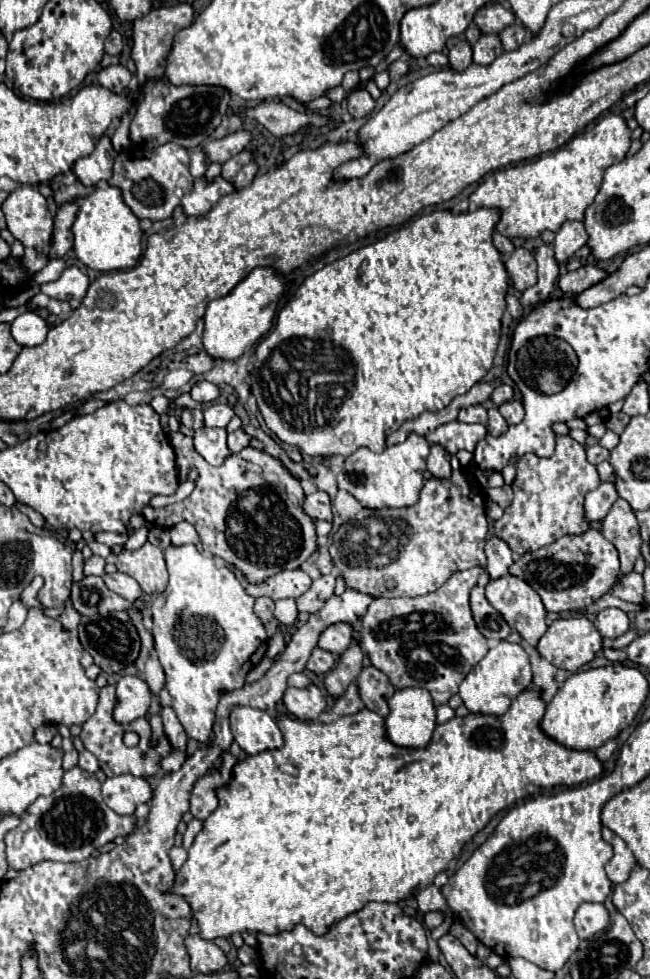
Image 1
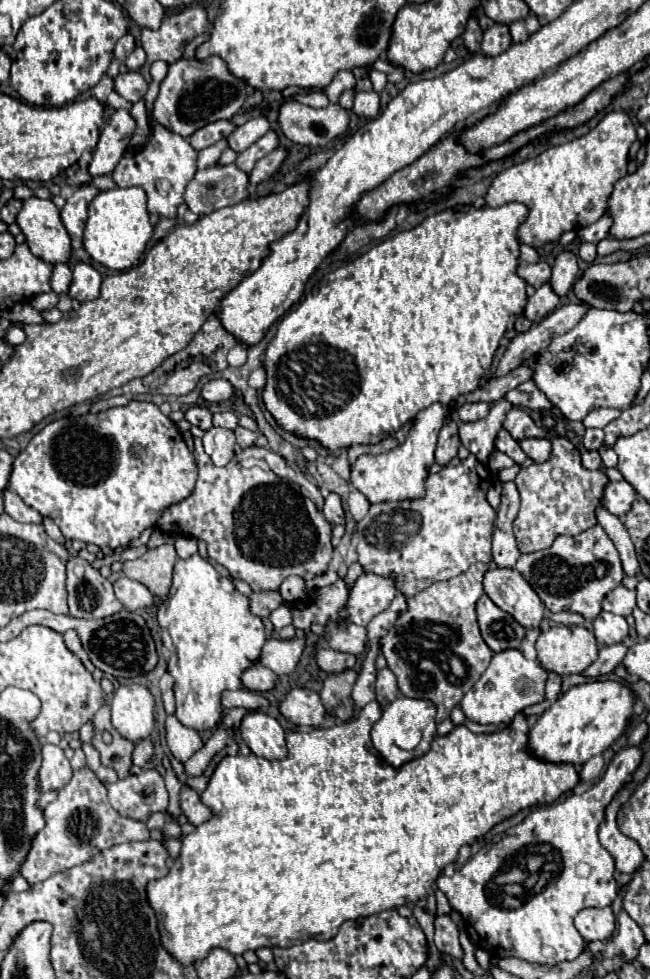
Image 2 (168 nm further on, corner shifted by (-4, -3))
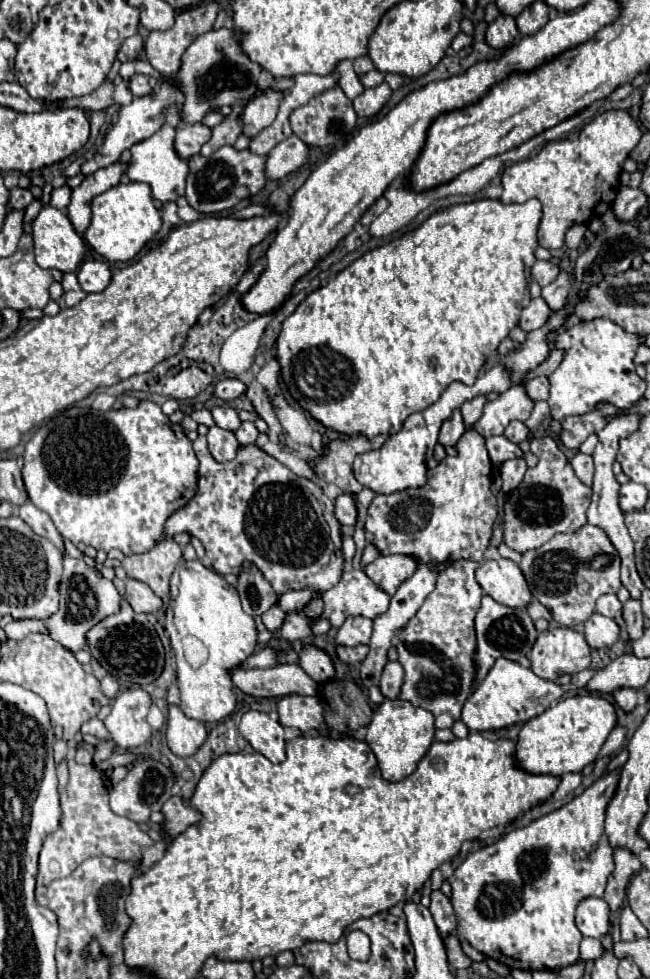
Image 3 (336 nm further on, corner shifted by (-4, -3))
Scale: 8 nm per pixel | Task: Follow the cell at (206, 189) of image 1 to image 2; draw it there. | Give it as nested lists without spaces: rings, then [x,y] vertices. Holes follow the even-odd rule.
[[[212,165],[196,171],[194,179],[186,185],[186,205],[206,215],[216,209],[236,205],[248,197],[248,173],[232,165]]]

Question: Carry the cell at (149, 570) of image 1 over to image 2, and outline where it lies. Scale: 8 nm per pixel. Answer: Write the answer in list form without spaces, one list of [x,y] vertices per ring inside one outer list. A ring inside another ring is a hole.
[[[162,545],[156,549],[148,549],[142,557],[134,561],[126,561],[122,573],[128,579],[134,579],[146,585],[152,595],[166,597],[172,585],[174,563],[176,563],[174,545]]]

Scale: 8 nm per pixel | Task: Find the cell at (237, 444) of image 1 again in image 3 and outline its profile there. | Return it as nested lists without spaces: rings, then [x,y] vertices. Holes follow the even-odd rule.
[[[244,421],[236,431],[236,439],[240,445],[250,445],[256,441],[256,437],[258,437],[258,429],[252,421]]]

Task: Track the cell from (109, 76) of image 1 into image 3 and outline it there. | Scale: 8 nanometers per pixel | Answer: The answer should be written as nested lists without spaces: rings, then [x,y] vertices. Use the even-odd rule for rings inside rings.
[[[134,75],[130,77],[128,81],[128,89],[134,97],[144,97],[144,95],[150,95],[156,87],[156,79],[154,77],[148,77],[148,75]]]

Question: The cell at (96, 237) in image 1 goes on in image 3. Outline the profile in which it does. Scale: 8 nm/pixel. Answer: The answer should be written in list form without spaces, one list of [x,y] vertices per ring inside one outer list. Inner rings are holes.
[[[120,183],[92,199],[92,221],[84,239],[106,261],[130,261],[156,235],[160,225],[160,211],[154,207],[150,187],[146,183]]]

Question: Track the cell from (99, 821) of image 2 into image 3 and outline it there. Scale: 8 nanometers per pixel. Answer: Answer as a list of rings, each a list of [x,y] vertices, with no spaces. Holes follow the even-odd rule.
[[[68,761],[70,779],[66,789],[60,793],[62,819],[60,827],[52,831],[42,845],[38,861],[38,885],[50,885],[54,879],[68,877],[84,859],[94,855],[108,855],[120,861],[140,861],[142,851],[154,841],[134,821],[118,817],[108,805],[108,789],[102,781],[102,771],[94,765],[78,765]]]

